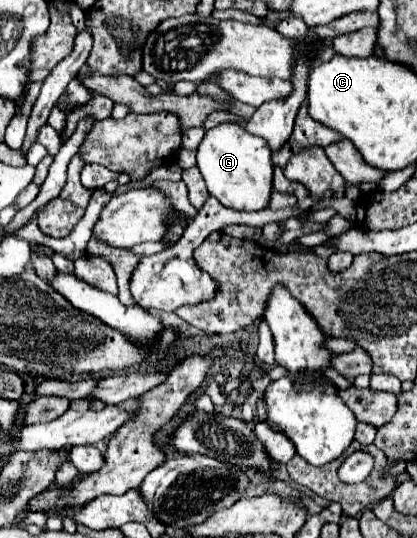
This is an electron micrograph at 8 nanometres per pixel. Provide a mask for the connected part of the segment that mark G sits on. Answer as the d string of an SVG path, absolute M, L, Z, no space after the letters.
M223 122L205 132L197 148L197 166L211 196L233 210L263 210L269 204L273 170L271 148L259 136L243 130L243 124Z

